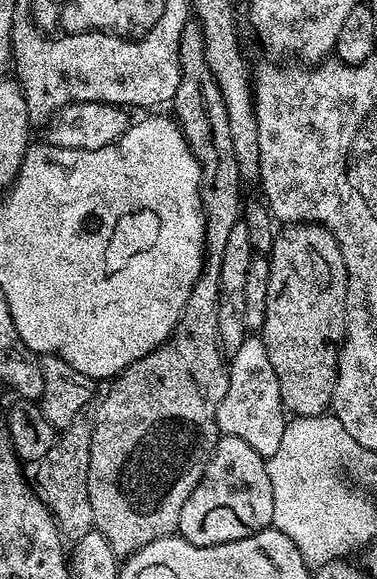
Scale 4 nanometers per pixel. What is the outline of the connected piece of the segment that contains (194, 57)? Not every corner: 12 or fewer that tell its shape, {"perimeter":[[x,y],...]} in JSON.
{"perimeter":[[202,27],[175,120],[204,260],[172,334],[95,406],[88,490],[117,558],[179,530],[222,434],[222,255],[242,178]]}

